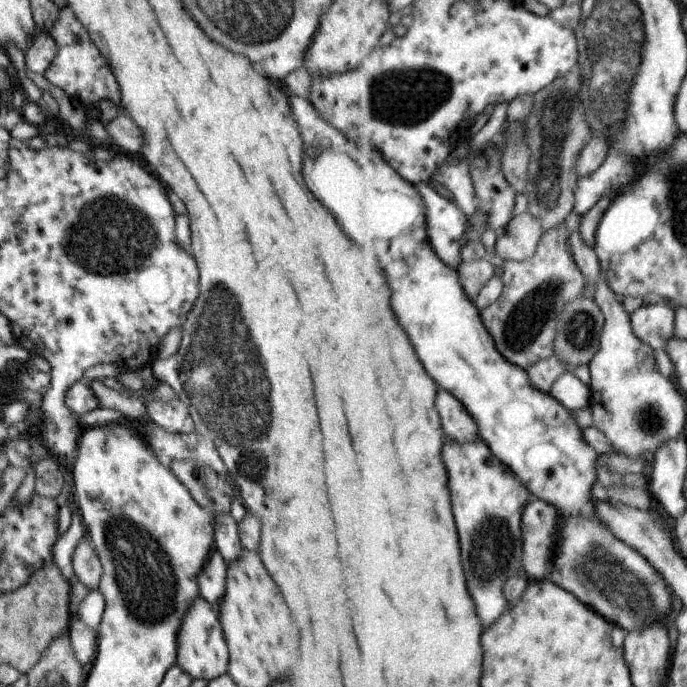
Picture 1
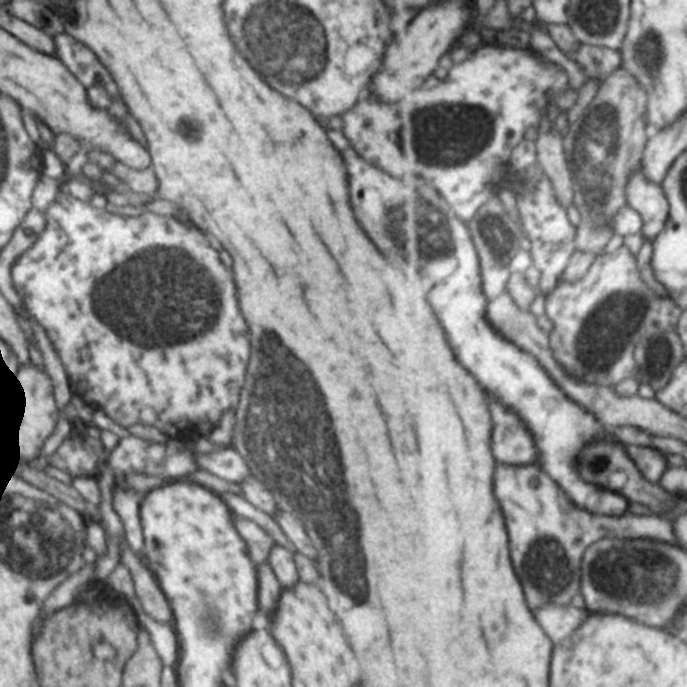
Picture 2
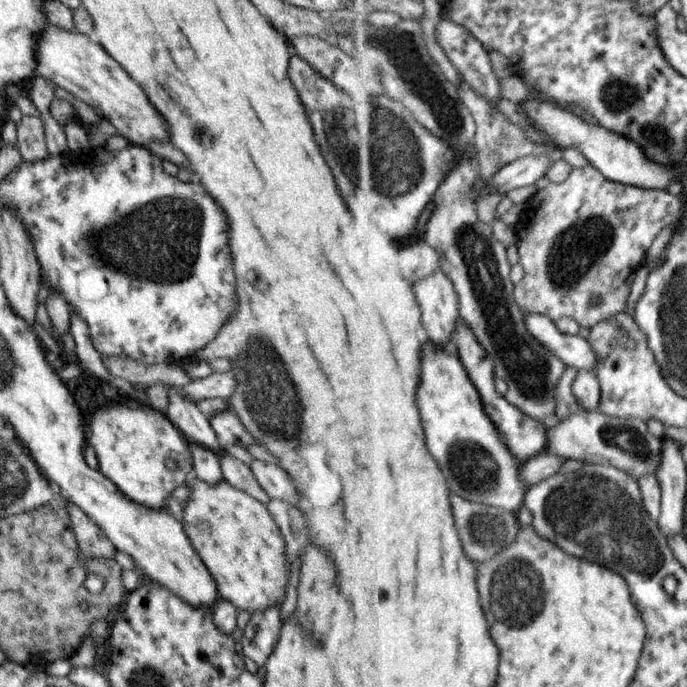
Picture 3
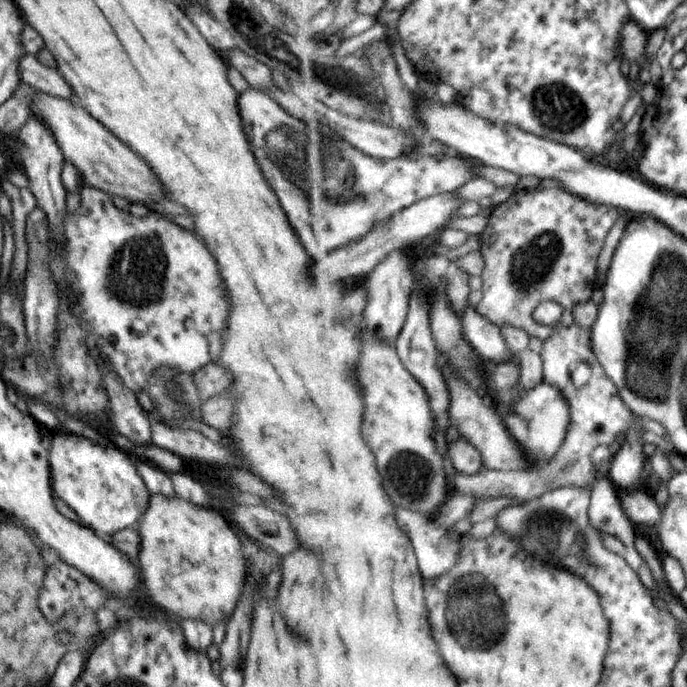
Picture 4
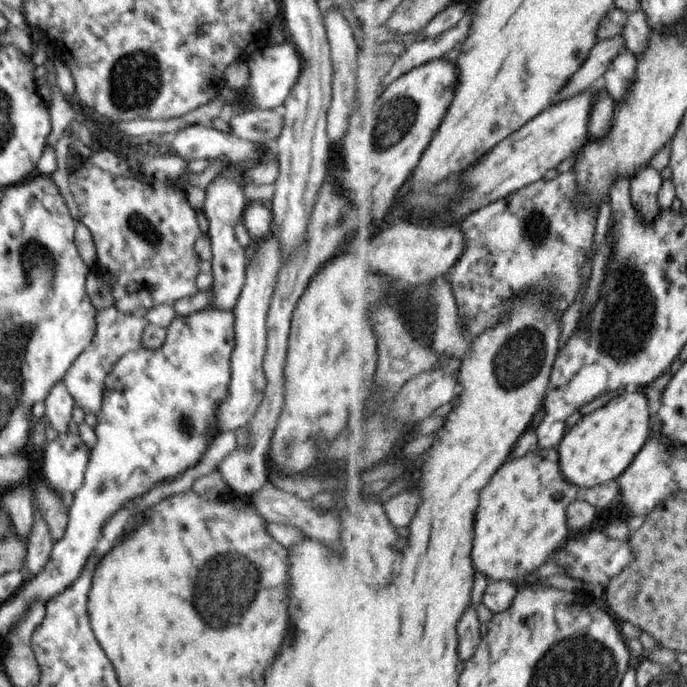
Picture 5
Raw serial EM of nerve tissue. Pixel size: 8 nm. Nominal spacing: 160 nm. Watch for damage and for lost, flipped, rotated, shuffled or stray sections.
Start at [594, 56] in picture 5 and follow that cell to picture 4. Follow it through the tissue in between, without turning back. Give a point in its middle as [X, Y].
[49, 81]

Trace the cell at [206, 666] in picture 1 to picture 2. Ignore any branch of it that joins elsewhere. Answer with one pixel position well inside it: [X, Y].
[262, 672]

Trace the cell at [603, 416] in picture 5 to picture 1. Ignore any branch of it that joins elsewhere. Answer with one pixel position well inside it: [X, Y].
[152, 538]

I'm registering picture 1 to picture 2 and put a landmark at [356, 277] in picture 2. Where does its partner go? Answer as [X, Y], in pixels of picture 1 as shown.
[307, 230]

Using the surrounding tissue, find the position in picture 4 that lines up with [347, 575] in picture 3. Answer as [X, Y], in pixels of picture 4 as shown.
[318, 604]

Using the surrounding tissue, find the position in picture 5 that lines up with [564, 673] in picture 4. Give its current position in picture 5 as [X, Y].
[135, 657]

